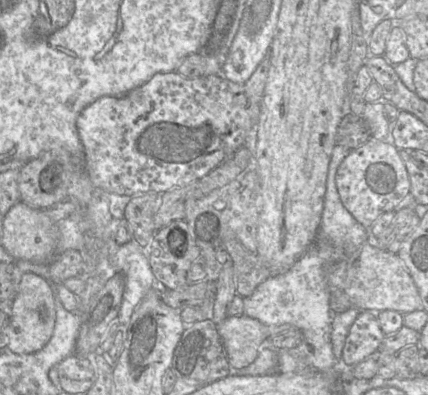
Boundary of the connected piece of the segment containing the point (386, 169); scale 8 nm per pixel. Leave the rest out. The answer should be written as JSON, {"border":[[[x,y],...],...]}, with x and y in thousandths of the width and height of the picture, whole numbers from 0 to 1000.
{"border":[[[874,347],[801,403],[783,458],[797,511],[855,580],[897,537],[928,534],[958,506],[958,453],[932,377],[916,362]]]}

